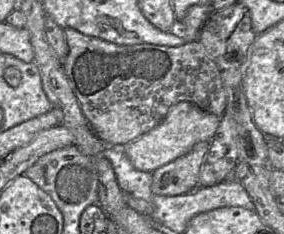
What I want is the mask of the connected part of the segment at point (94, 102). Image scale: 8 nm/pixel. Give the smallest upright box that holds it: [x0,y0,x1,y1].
[63,28,227,147]

